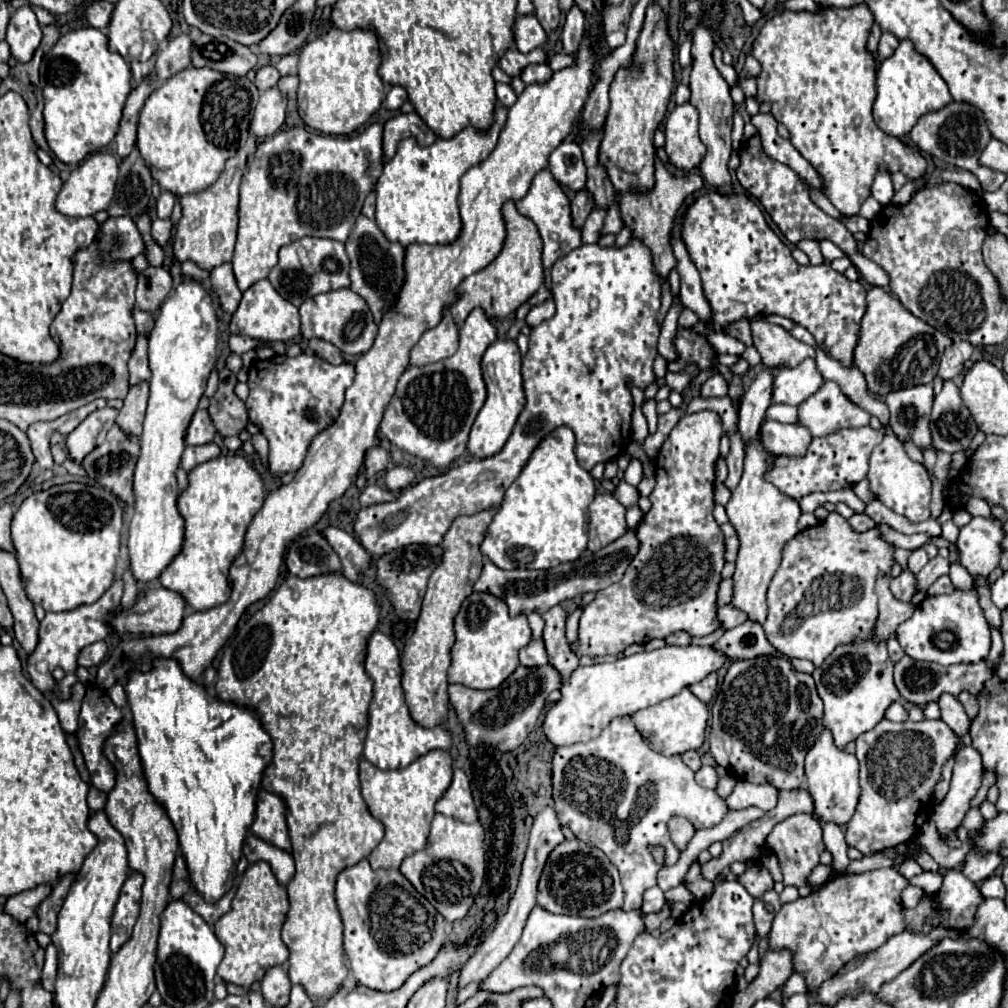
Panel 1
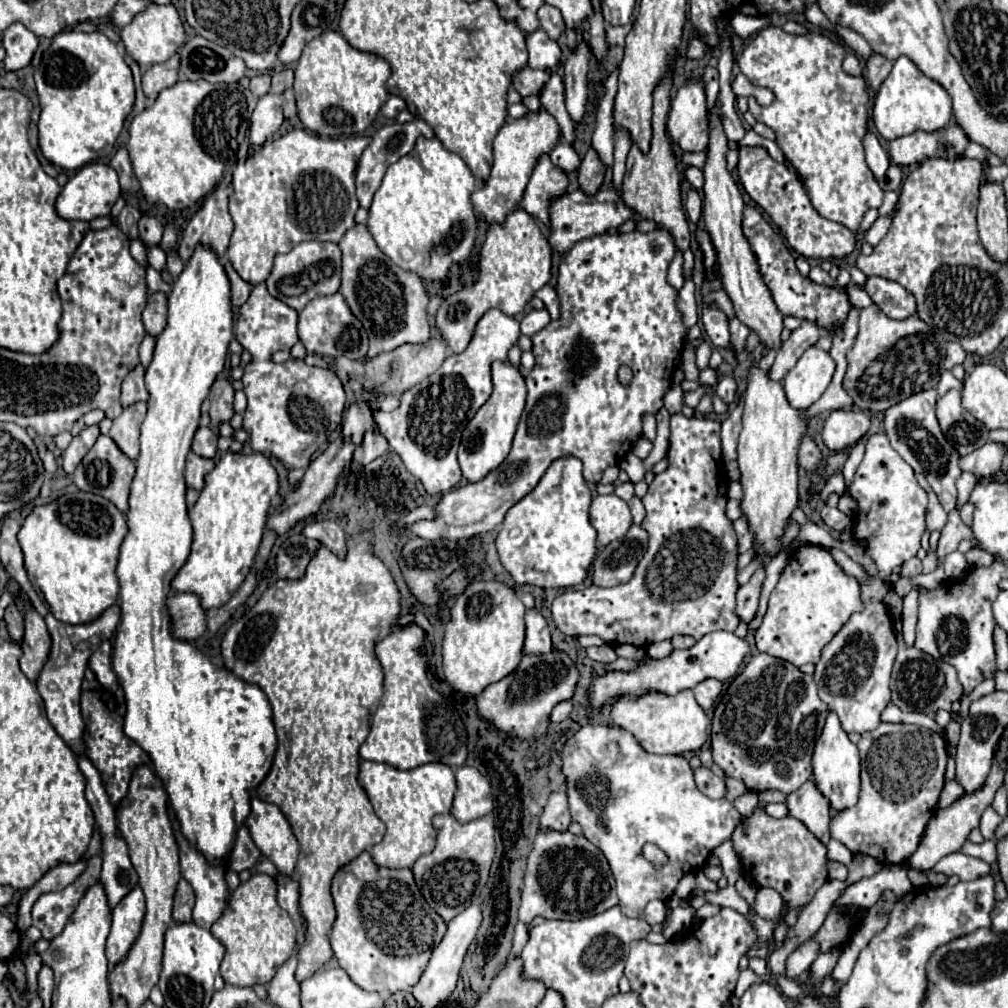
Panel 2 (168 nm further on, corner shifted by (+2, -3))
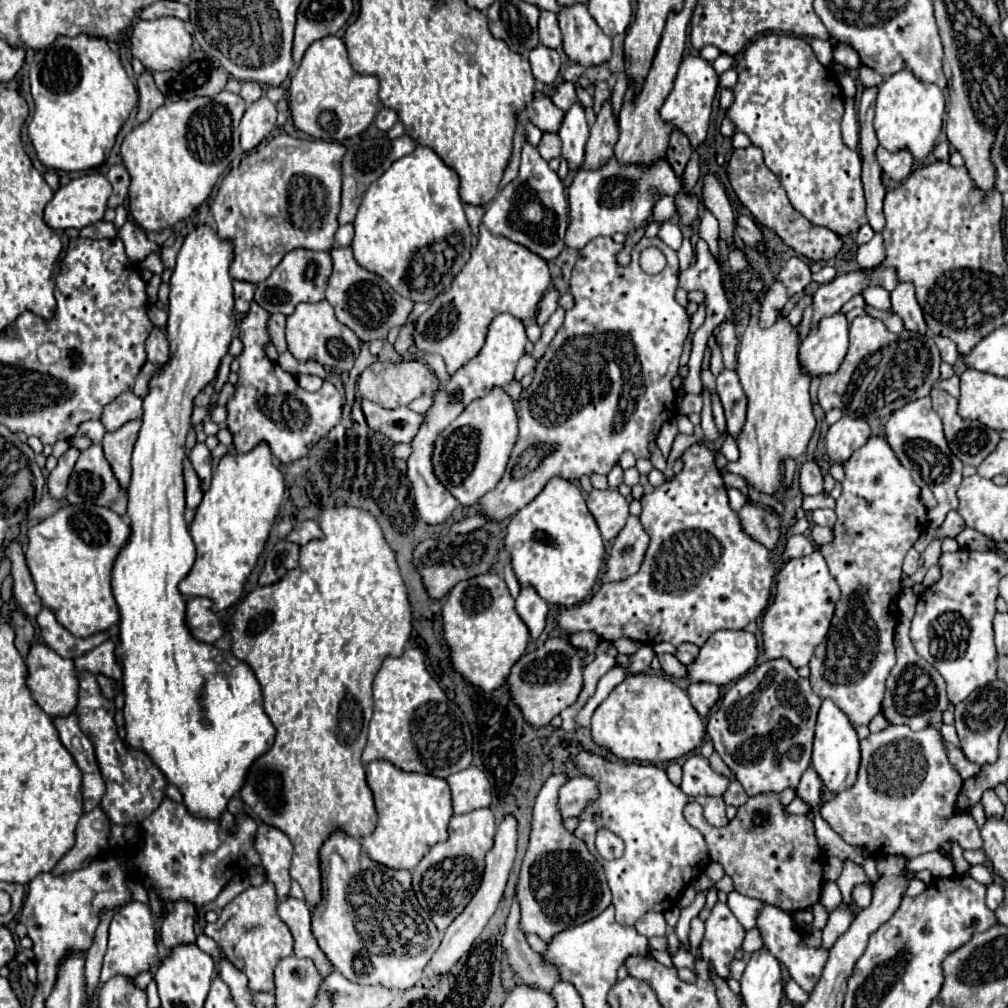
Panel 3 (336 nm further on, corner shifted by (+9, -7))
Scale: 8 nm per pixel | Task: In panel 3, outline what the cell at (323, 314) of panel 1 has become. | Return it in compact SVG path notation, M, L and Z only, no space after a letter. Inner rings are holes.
M329 301L319 303L299 303L293 315L287 317L287 343L289 351L297 361L319 361L327 369L337 369L339 373L351 371L359 355L359 337L335 319L335 311Z

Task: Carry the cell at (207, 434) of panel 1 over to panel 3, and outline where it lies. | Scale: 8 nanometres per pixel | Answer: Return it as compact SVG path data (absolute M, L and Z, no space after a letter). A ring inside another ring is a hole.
M197 443L195 449L189 453L189 461L193 463L199 479L201 479L201 489L207 491L211 483L211 451L205 447L205 443Z

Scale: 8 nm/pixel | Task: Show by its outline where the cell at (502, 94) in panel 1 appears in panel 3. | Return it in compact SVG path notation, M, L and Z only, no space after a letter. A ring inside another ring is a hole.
M525 143L519 175L491 201L483 215L483 225L493 235L507 237L509 241L523 245L545 261L553 261L565 247L565 231L569 227L565 189L557 173L549 169L547 161L533 145Z

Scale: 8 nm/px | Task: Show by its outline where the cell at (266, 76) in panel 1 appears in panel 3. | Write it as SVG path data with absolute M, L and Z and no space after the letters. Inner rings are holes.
M247 81L247 83L243 83L239 95L243 97L243 101L245 101L247 105L251 105L253 101L257 101L257 99L263 95L263 89L261 89L261 85L255 83L255 81Z

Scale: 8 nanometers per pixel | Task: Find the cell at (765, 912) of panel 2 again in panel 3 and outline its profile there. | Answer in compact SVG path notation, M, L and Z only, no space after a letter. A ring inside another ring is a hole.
M765 905L765 909L759 913L757 917L757 927L763 935L763 943L767 949L773 951L773 955L787 967L789 977L805 991L811 991L817 985L817 979L821 977L821 971L827 963L829 951L825 951L823 947L809 947L803 943L803 933L801 929L797 929L793 925L793 919L789 913L781 911L779 907L773 905Z

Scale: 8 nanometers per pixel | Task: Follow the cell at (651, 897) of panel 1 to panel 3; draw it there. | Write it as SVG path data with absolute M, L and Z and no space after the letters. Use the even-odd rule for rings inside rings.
M645 913L637 923L635 929L645 937L665 937L667 935L667 923L663 913Z

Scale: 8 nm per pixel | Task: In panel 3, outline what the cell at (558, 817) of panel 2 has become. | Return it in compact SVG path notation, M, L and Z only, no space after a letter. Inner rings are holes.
M573 777L569 783L565 783L559 791L559 809L563 813L563 819L581 815L589 803L597 799L597 779L593 777Z

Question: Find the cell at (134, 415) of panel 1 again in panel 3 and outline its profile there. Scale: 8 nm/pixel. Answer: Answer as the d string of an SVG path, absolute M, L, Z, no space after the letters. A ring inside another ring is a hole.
M139 419L129 421L121 429L113 431L113 433L105 433L105 437L103 437L105 457L107 457L109 465L113 467L113 473L123 489L127 489L127 485L131 481L131 453L133 453L137 435L139 435L139 427L141 427Z

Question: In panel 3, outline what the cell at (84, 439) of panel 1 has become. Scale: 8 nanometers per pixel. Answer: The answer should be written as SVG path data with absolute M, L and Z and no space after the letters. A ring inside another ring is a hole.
M69 447L65 451L65 455L59 457L57 467L47 477L47 489L49 489L49 495L53 499L63 499L65 489L67 489L67 481L69 481L69 475L71 475L73 467L75 467L77 457L79 457L79 451L75 447Z

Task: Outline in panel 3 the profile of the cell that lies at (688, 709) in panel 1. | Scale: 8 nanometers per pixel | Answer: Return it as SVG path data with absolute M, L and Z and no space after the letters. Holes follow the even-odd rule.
M631 675L625 677L623 683L619 683L611 695L595 709L591 717L591 737L593 743L599 747L605 747L611 755L623 761L639 761L639 763L653 763L663 765L669 761L675 761L693 749L697 749L703 741L705 725L697 711L693 709L687 691L683 691L673 681L661 677L661 675Z

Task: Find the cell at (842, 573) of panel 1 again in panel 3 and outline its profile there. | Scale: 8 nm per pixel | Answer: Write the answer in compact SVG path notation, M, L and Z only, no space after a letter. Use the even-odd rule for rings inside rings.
M819 551L811 555L791 559L777 575L777 595L763 615L763 643L767 659L785 657L793 667L809 663L813 649L821 643L829 631L835 603L839 599L837 581L831 577L829 567Z

